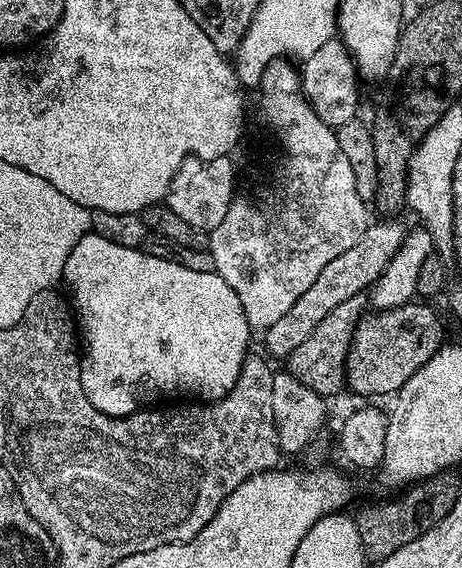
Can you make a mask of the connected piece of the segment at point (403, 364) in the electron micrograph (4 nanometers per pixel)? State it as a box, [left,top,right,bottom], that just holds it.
[346,302,444,396]

